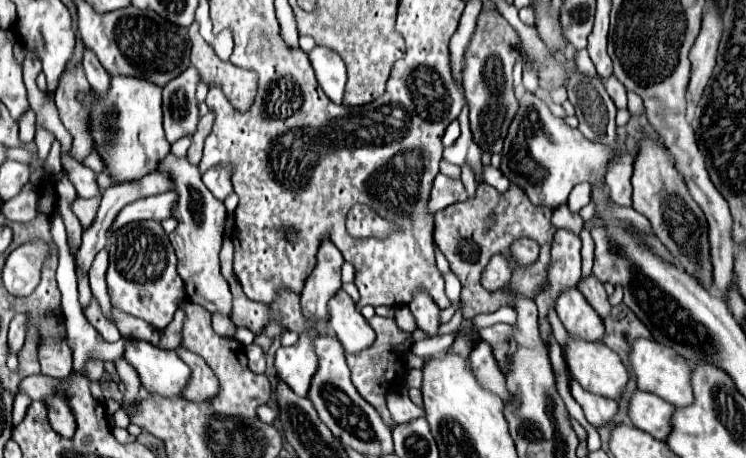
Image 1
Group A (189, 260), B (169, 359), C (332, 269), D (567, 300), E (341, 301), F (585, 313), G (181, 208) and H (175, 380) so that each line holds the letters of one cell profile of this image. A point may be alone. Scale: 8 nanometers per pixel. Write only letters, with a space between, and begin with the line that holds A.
A G
B H
C
D F
E

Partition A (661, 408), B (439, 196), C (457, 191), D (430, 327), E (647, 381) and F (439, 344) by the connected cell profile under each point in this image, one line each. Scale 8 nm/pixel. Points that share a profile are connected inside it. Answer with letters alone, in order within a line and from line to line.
A
B C
D
E
F

